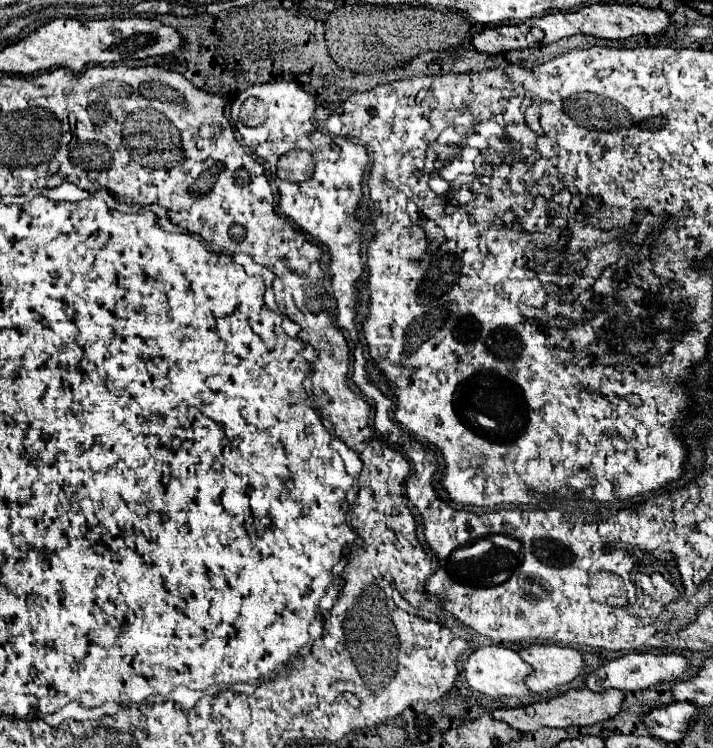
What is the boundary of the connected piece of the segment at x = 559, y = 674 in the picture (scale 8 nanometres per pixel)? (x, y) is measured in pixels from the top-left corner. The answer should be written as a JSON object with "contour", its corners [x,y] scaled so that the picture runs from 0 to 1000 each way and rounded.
{"contour":[[[743,861],[727,874],[749,893],[749,901],[738,909],[749,928],[766,928],[783,917],[797,917],[819,896],[816,874],[797,864]]]}

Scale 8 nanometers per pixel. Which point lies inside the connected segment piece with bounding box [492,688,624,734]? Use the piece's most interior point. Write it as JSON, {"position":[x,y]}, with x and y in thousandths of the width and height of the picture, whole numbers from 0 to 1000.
{"position":[818,945]}

